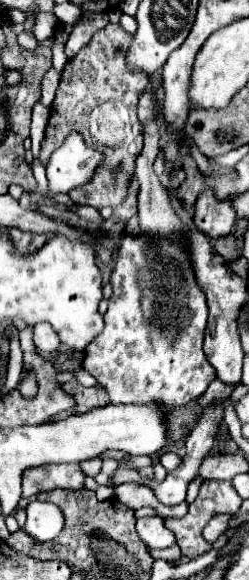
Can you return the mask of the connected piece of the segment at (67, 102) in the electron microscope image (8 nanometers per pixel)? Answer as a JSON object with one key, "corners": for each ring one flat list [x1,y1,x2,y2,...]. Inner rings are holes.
{"corners":[[107,24,105,28,97,30,89,44,85,44,65,64,55,100,51,104,45,138,41,142,39,158,43,164,47,162,49,154,53,154,53,150,65,140,69,130,81,130,85,144,105,154,105,170,97,170,97,178,93,178,89,186,81,186,81,190,69,192,73,202,93,208,115,208,125,200,129,192,125,190,125,178,135,172,135,160,143,148,143,126,137,120,137,100,141,90,145,90,149,84,149,76,125,66,125,50,129,48,131,40,133,36,127,34,119,24]]}

